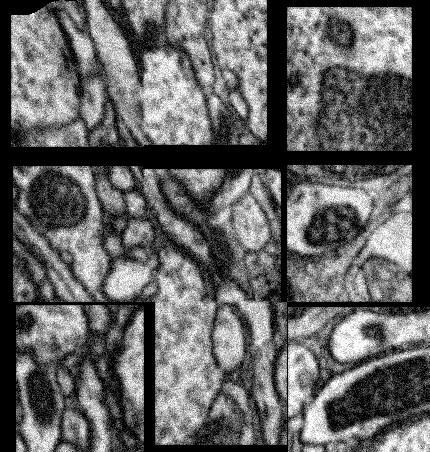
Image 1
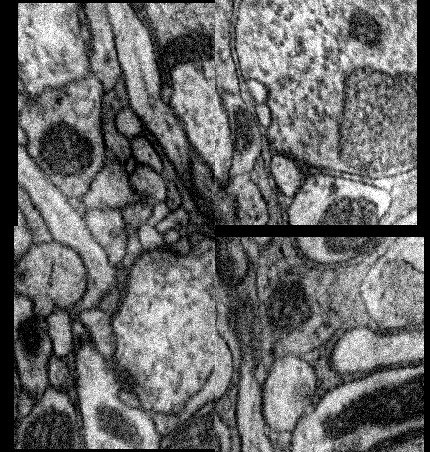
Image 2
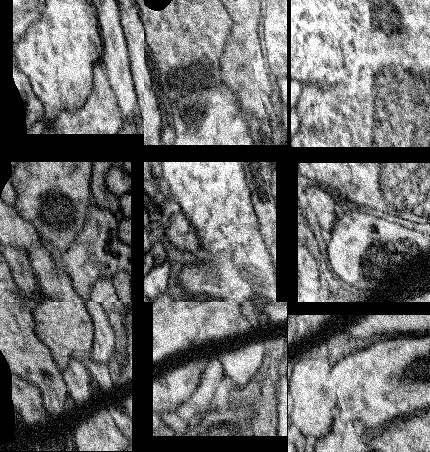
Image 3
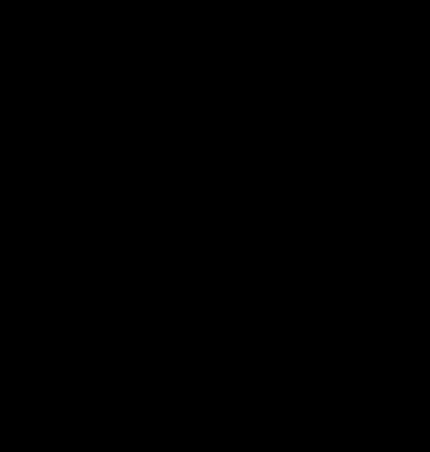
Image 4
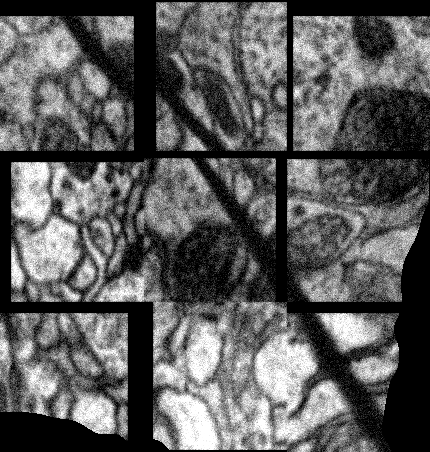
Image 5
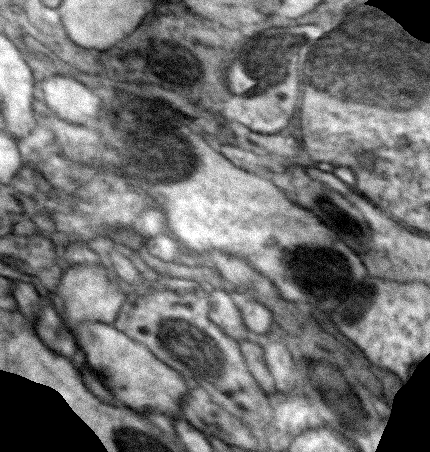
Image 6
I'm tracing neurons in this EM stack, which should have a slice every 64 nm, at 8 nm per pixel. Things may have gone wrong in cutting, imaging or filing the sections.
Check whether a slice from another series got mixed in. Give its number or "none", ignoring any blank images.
none

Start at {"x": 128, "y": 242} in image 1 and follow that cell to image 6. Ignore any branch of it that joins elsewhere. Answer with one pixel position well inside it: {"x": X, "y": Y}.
{"x": 224, "y": 313}

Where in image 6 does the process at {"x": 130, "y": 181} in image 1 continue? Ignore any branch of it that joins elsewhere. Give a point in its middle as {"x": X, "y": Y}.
{"x": 279, "y": 361}

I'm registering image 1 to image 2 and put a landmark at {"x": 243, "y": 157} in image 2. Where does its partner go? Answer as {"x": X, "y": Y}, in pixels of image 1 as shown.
{"x": 238, "y": 173}

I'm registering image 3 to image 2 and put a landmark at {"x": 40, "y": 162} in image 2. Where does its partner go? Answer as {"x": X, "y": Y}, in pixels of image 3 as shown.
{"x": 34, "y": 224}

